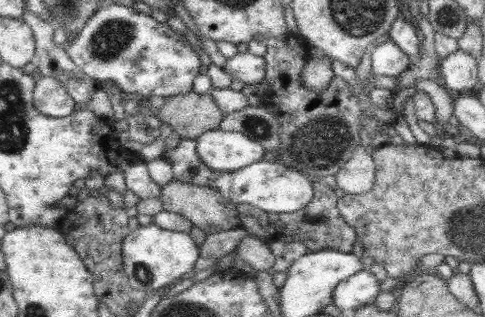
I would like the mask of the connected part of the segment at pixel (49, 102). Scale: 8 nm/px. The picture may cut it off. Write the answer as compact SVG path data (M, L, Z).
M49 76L38 77L34 100L37 109L50 117L63 118L72 115L77 108L77 101L65 85Z

